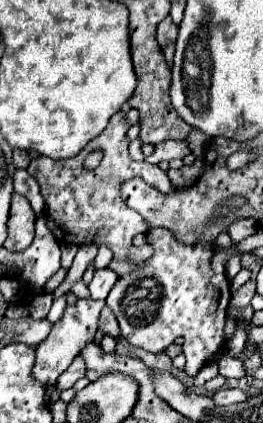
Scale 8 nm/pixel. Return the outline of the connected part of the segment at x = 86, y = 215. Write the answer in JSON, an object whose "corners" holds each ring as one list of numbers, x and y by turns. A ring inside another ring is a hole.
{"corners":[[120,111,110,119,102,135,96,137,96,141,90,141,80,151,78,157,56,161,40,155,40,157,34,157,28,165,28,173,40,185,40,191,46,203,48,227,56,235,56,239,60,243,72,243,72,245,108,247,114,253,112,261,128,261,132,239,138,233,148,231,146,221,134,209,130,209,120,197,120,185,124,181,140,177,162,193,168,193,168,189,174,189,166,171,162,171,158,165,152,165,146,161,134,161,128,155,128,143,130,143,126,139,128,129,130,129,130,123,126,121,126,113],[92,151,102,151,104,157,96,169,86,169,84,159]]}

